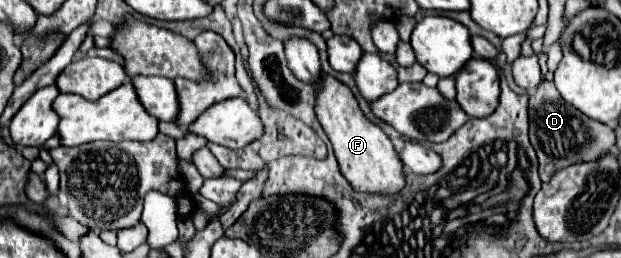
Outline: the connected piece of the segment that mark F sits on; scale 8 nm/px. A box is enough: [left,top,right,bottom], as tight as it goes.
[315,74,403,194]

